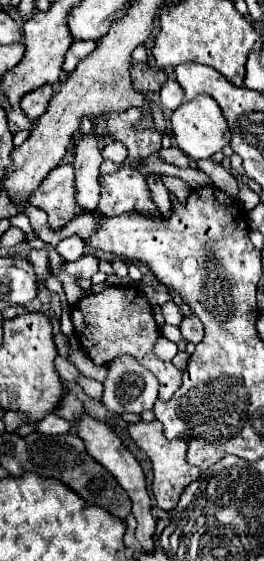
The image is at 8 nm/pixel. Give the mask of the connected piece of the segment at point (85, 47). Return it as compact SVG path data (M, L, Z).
M75 41L75 43L69 47L69 51L67 51L63 69L65 69L67 73L71 73L71 71L77 67L77 63L79 63L81 59L85 59L95 47L97 47L95 41Z

